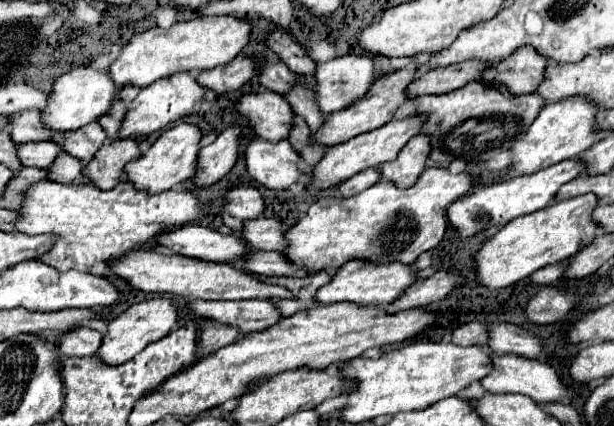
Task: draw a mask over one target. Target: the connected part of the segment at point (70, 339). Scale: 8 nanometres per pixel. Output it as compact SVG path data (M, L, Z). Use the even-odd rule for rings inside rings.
M79 327L79 329L71 329L67 337L55 339L55 345L61 351L61 355L85 357L85 355L95 355L99 351L101 339L103 335L99 331L93 331L89 327Z

